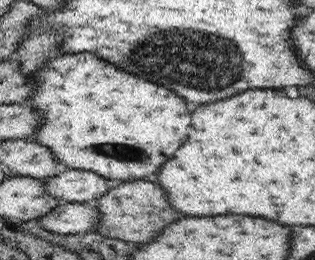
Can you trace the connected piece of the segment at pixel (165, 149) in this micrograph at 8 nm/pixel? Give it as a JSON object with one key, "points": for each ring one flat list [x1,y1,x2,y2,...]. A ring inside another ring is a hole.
{"points":[[94,53,56,57,38,69,32,79,36,83,36,93,24,103,44,113,44,125,39,125,28,139,52,150,55,158,68,169,88,170,117,183,120,179,142,179,156,173,180,145,176,127,186,125,188,109,184,99,166,87,116,69]]}

